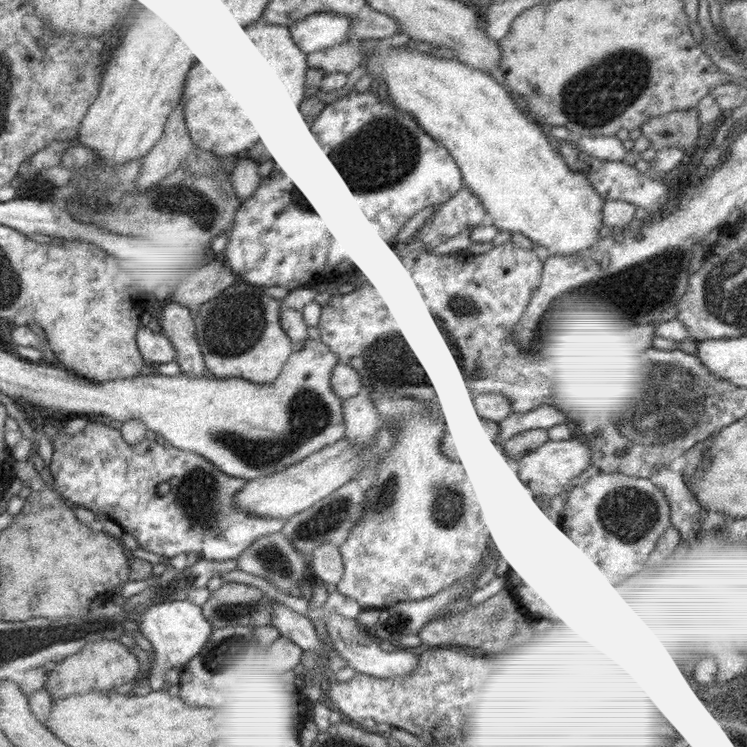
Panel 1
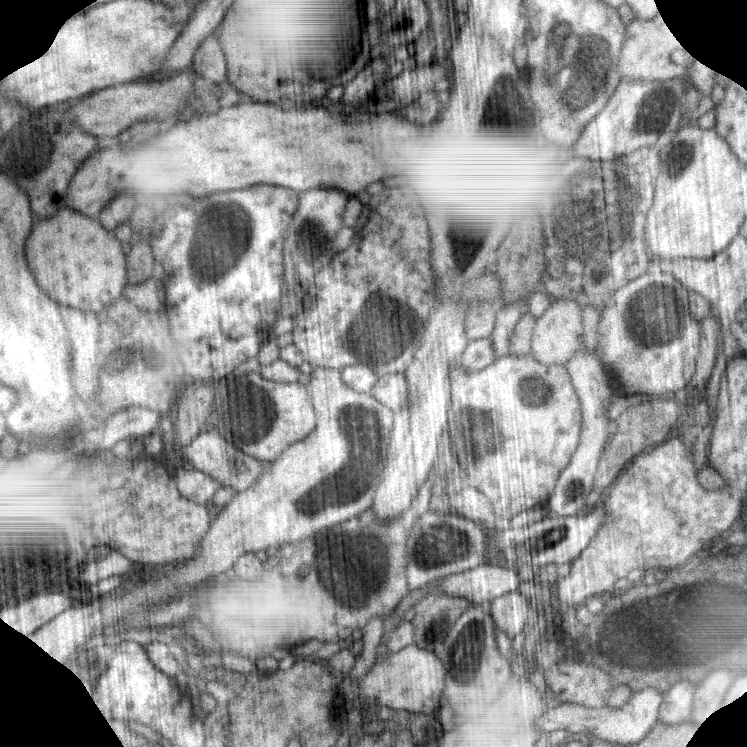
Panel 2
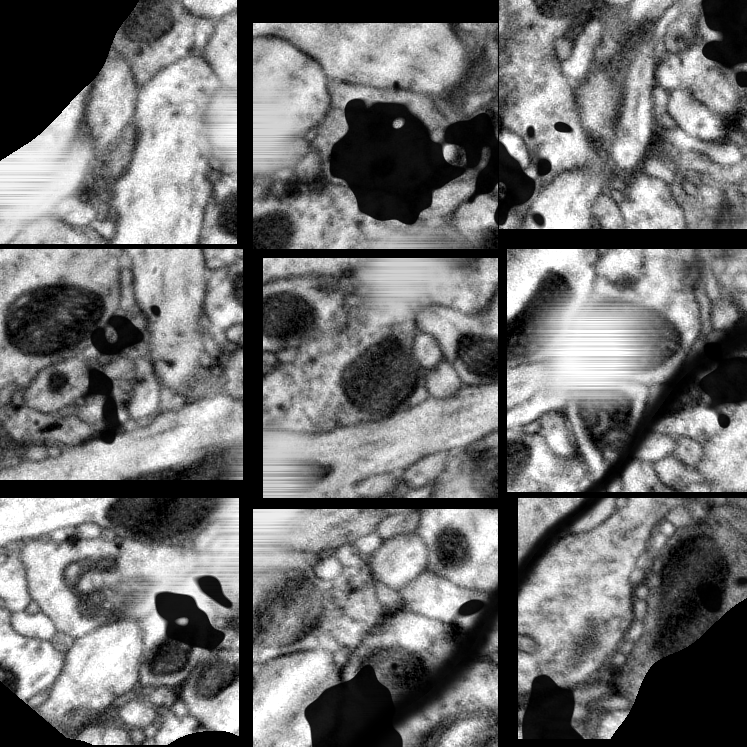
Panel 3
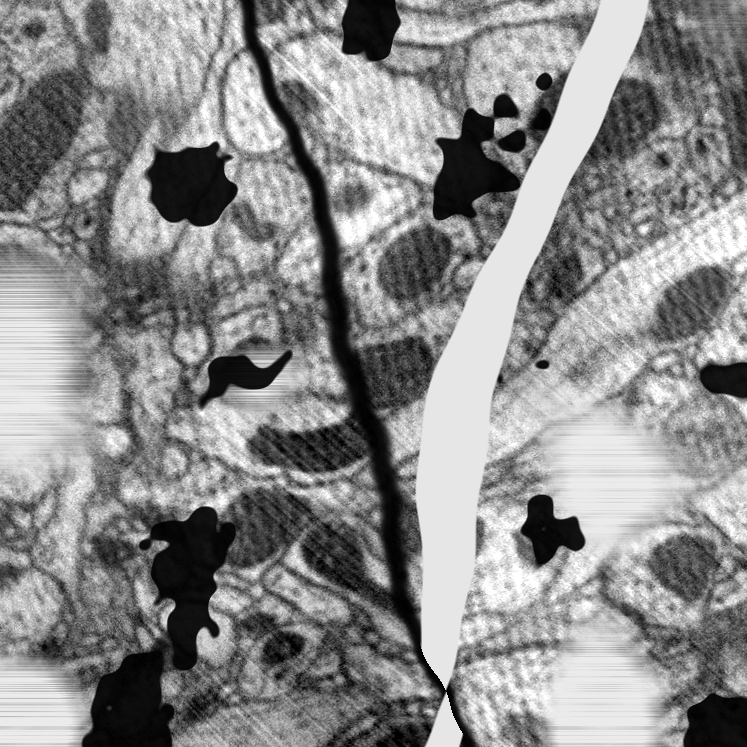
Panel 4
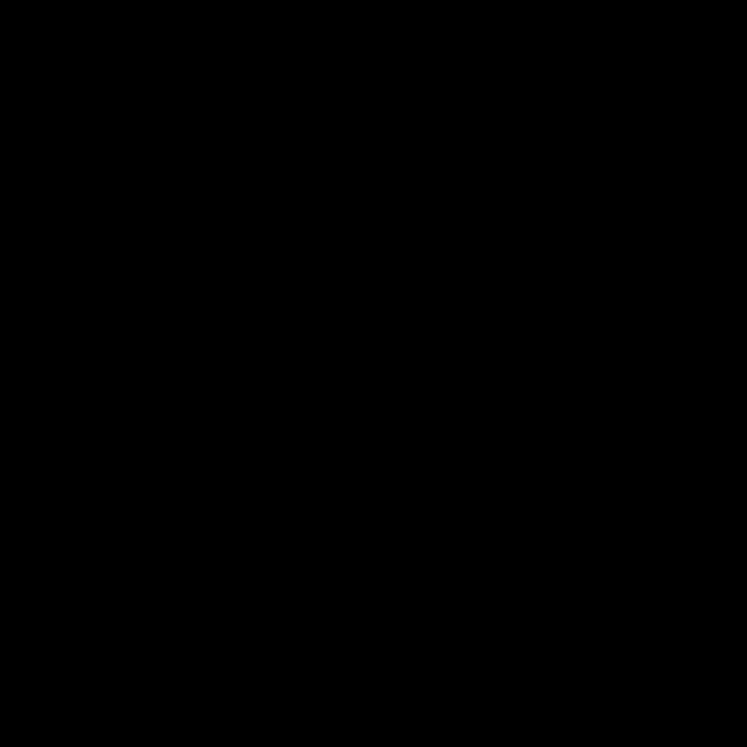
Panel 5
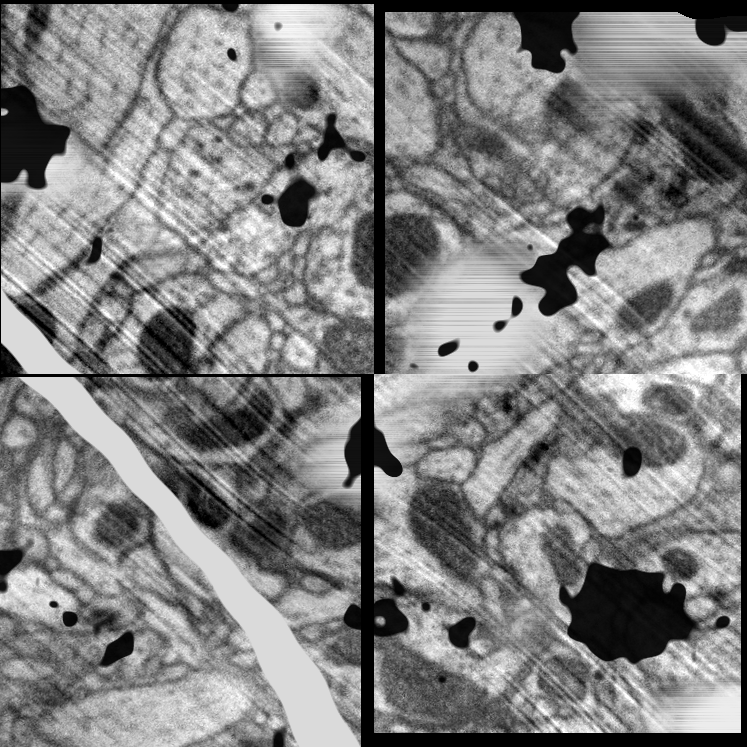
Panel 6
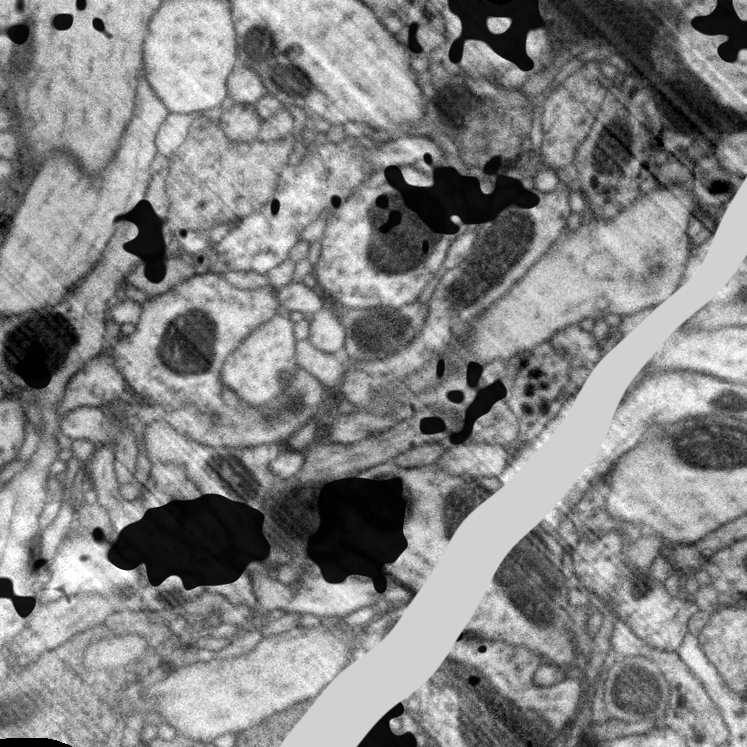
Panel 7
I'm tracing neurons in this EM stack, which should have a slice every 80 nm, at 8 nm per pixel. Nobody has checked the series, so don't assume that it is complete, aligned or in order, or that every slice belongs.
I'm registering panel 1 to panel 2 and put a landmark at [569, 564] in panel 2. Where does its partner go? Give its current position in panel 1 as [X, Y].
[345, 671]

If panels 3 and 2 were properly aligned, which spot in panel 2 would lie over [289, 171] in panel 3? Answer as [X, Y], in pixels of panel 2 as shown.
[156, 270]

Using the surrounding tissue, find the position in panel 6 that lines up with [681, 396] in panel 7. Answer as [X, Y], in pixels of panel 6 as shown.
[616, 388]

